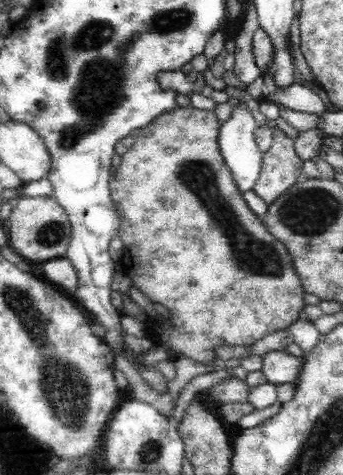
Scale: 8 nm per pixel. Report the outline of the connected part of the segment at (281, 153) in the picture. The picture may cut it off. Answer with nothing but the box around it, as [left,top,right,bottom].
[242,131,302,218]

